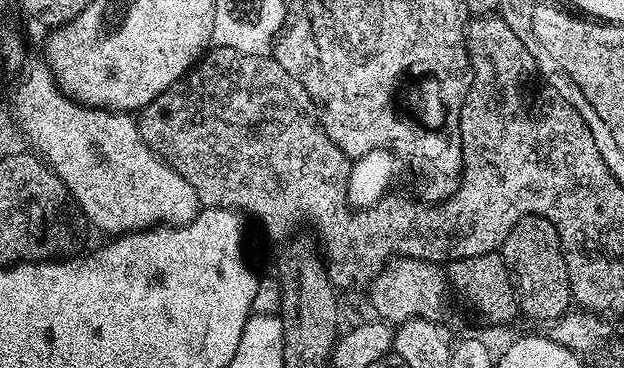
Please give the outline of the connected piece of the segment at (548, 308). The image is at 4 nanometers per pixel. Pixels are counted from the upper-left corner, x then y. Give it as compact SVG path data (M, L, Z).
M529 214L518 221L508 232L506 239L502 241L500 253L510 279L514 282L514 289L518 291L518 309L523 315L539 318L540 321L550 324L571 309L570 281L568 280L568 268L564 264L562 255L562 241L554 225L544 216Z

